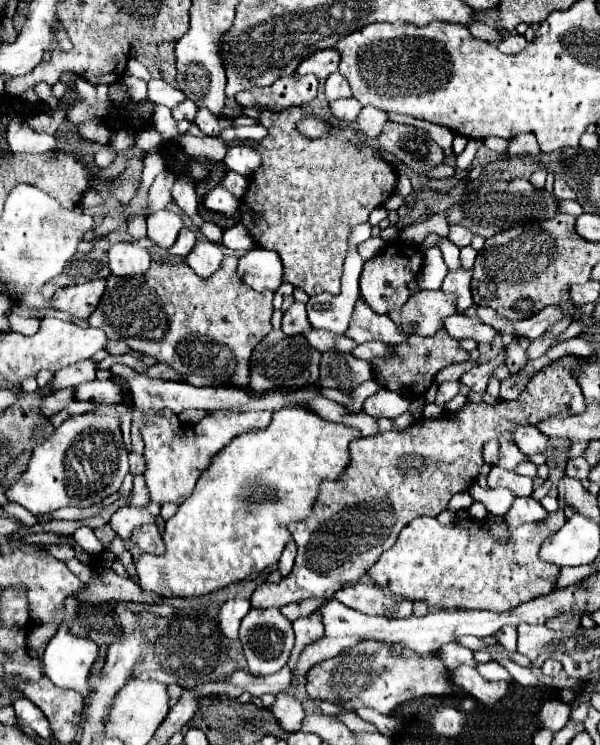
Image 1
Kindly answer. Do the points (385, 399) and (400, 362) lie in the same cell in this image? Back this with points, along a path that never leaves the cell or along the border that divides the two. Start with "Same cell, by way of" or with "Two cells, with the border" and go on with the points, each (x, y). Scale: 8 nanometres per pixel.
Two cells, with the border (382, 387), (387, 388), (388, 390), (393, 390), (394, 392), (399, 392), (403, 394), (405, 397), (409, 397), (411, 401)

